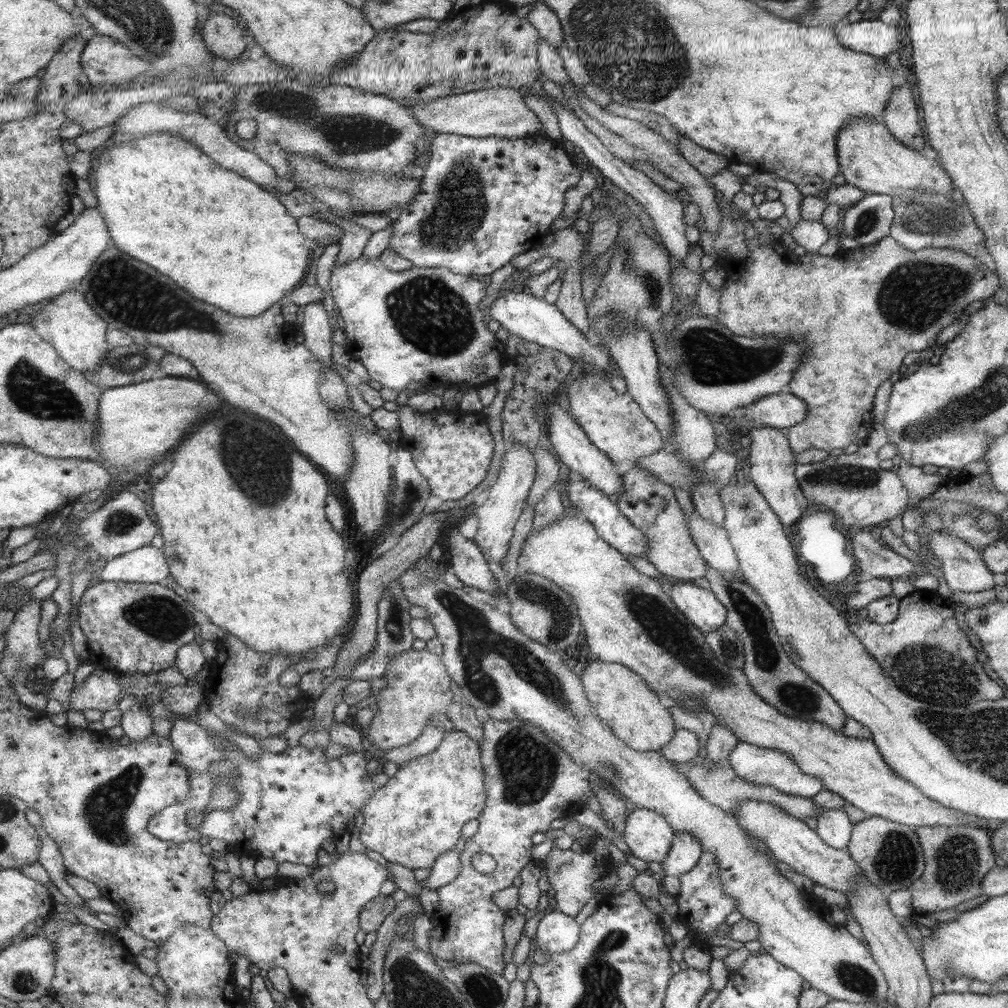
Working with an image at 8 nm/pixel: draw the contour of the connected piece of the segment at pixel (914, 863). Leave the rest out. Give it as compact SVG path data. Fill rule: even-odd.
M873 816L853 825L853 832L850 833L849 844L845 850L857 863L862 876L887 897L894 890L906 889L922 876L924 856L917 839L912 827Z

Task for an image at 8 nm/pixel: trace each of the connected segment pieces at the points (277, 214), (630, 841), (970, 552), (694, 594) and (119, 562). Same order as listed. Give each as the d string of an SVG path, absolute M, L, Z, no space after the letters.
M155 132L155 135L147 135L127 143L107 143L99 155L99 164L96 173L96 199L101 212L106 216L113 242L127 254L131 254L135 260L159 270L159 274L169 276L177 286L183 286L193 298L205 300L207 304L219 307L219 310L226 311L241 317L259 316L265 313L270 306L277 303L281 296L285 296L297 288L301 278L305 276L305 268L309 264L309 250L305 248L305 238L298 229L298 221L278 201L277 195L258 183L251 182L251 179L243 178L233 171L219 167L210 156L203 154L195 144L179 138L179 136L167 135L167 132Z
M630 807L622 830L630 853L647 862L661 862L669 854L674 840L672 828L662 815L645 808Z
M931 531L929 549L938 560L943 580L951 592L981 592L993 588L992 572L983 562L981 552L957 535Z
M692 582L671 585L670 592L675 607L690 620L691 625L698 627L703 633L713 632L725 624L727 611L709 590L705 590Z
M147 545L107 561L99 581L155 584L163 583L168 573L162 549Z

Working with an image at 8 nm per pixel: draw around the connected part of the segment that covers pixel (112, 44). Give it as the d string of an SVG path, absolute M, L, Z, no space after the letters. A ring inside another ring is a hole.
M92 34L82 56L82 65L91 84L127 82L151 70L150 62L133 54L126 44L99 34Z

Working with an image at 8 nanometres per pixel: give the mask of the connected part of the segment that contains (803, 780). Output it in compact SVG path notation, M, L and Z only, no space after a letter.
M737 741L733 750L729 752L728 763L738 777L745 779L746 782L773 786L775 790L779 790L785 795L811 798L811 795L817 794L819 789L823 789L819 778L803 774L787 755L779 753L779 751L763 749Z

